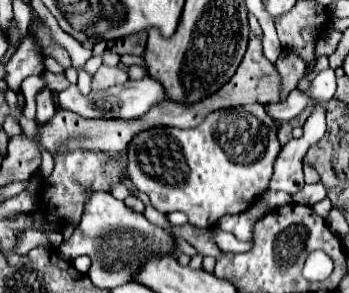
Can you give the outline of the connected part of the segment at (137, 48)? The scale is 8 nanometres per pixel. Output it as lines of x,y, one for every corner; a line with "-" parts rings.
138,32
138,34
132,34
132,36
126,36
126,38
118,38
118,40
110,40
110,42
100,42
94,46
94,54
100,54
100,52
116,52
116,54
144,54
146,50
146,38
148,38
148,32

